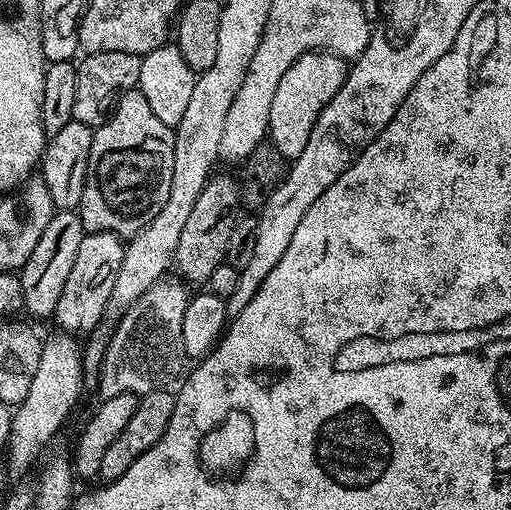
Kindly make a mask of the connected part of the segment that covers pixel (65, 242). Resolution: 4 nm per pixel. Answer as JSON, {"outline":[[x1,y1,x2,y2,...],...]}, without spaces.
{"outline":[[55,210,48,221,48,229,44,229,36,249,32,249,32,257,28,257,20,272,24,285,24,311,27,316,31,315,31,320,49,320,53,316,56,301,60,301,60,293,64,290,64,281,68,281,68,272,72,270,72,261,76,261,76,249,80,249,83,234,82,219,77,210]]}

